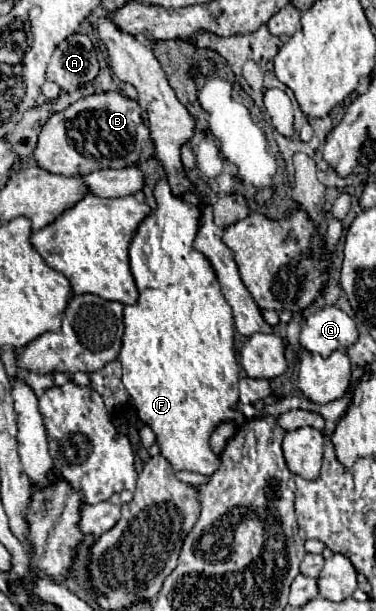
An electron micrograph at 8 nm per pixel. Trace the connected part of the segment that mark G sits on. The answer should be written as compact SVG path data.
M323 307L307 317L301 329L301 347L329 357L333 351L345 351L357 341L355 321L339 307Z

